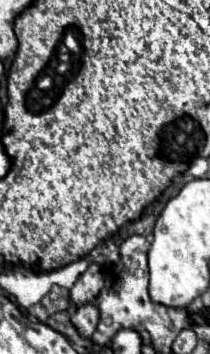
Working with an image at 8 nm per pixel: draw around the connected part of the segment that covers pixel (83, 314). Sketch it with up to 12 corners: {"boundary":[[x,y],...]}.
{"boundary":[[80,306],[70,320],[80,336],[90,338],[98,324],[98,308]]}

